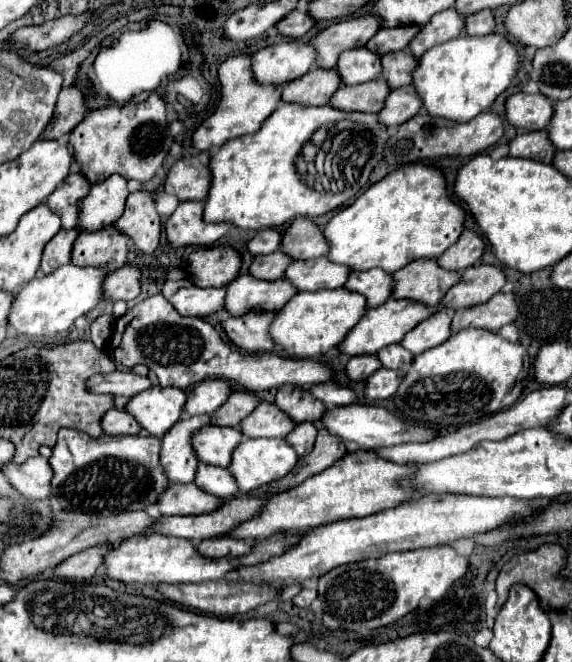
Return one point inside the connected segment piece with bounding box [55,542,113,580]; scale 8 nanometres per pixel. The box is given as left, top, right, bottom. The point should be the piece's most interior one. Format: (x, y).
(85, 565)

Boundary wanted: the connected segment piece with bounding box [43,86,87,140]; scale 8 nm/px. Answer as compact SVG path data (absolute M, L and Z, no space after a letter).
M77 86L63 88L57 100L57 112L49 122L49 128L45 128L43 138L49 138L49 140L63 138L83 120L85 112L87 112L85 94Z

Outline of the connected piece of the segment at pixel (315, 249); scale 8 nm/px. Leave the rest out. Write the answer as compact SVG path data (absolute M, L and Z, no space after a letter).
M297 218L287 228L281 250L293 260L309 260L325 256L329 252L329 242L315 222L311 222L309 218Z

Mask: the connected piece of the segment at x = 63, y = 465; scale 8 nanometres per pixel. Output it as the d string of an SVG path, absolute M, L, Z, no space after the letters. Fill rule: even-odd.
M63 428L59 430L59 440L53 448L53 456L49 462L53 464L53 498L69 512L97 514L97 516L113 516L131 510L145 510L155 506L161 494L169 486L169 478L159 462L161 440L155 436L101 436L91 438L85 432Z

